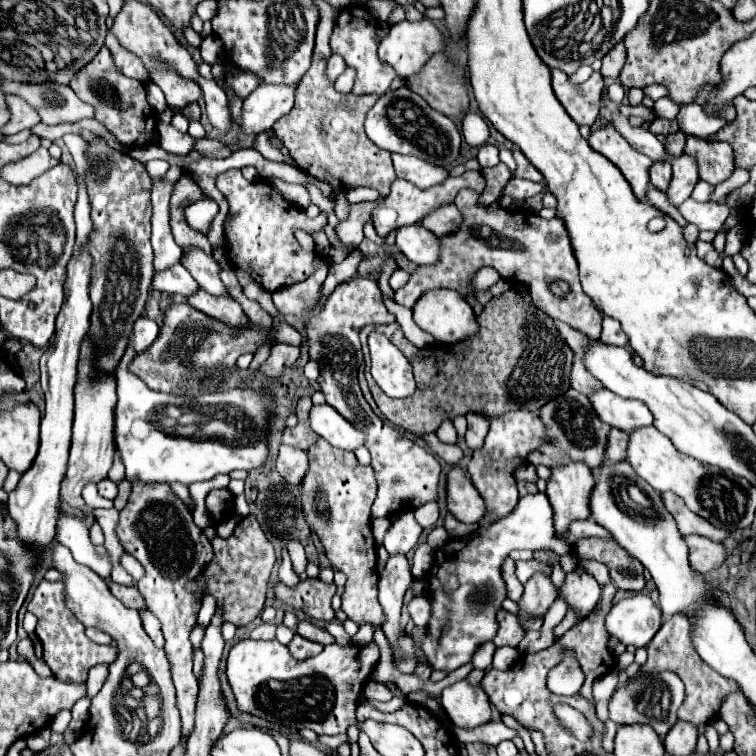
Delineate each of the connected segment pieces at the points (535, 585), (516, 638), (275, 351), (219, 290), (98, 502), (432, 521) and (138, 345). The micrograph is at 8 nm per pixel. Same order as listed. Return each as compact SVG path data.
M544 574L532 576L524 584L524 594L518 602L518 606L520 606L520 614L518 614L520 626L524 628L524 624L530 618L542 618L546 614L546 610L552 606L554 600L556 600L556 586L550 582L550 578L544 576Z
M498 610L496 620L498 620L498 632L494 636L496 648L502 648L502 646L516 648L520 644L520 640L524 638L524 634L520 634L520 626L516 622L516 616L506 610Z
M274 344L274 346L270 346L268 360L260 366L260 372L266 378L270 378L270 380L280 380L284 370L290 368L298 360L298 356L300 356L300 348L298 346Z
M188 248L184 250L180 262L186 266L186 270L192 274L192 278L200 284L202 290L214 294L214 296L228 296L226 294L226 288L220 280L220 262L212 256L212 254L206 254L202 248Z
M88 484L88 486L84 488L82 498L84 498L84 502L86 502L88 506L92 506L92 508L112 508L112 506L114 506L112 500L106 500L106 498L102 498L102 496L98 494L98 490L96 490L94 484Z
M435 501L428 502L413 510L416 521L424 528L433 528L440 516L438 503Z
M142 316L140 322L136 322L134 326L134 334L132 334L132 348L136 352L144 352L158 334L158 324L154 320L150 320L148 316Z

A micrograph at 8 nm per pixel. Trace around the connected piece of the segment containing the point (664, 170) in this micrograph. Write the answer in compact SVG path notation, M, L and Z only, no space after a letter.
M660 160L660 162L654 162L650 166L650 182L658 190L664 192L668 188L670 176L672 176L672 164L670 164L670 160Z

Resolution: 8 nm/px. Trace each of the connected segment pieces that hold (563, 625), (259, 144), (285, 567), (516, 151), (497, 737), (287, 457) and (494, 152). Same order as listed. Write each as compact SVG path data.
M568 610L568 612L566 612L566 616L564 616L564 620L562 620L562 622L560 622L560 624L554 628L554 638L558 640L558 638L560 638L564 632L568 632L568 630L570 630L570 628L572 628L576 622L578 622L576 614L574 614L572 610Z
M264 132L256 136L252 148L260 152L268 160L284 162L290 164L291 166L294 166L295 168L299 168L298 164L296 164L296 162L294 162L291 157L285 157L284 155L282 155L280 150L274 148L270 144L268 137L265 135Z
M282 552L282 566L280 566L280 570L278 570L278 574L280 574L280 580L282 580L282 584L286 584L286 586L290 586L290 588L294 588L298 582L300 582L300 578L298 578L298 574L292 570L292 564L290 564L290 558L288 558L288 554L286 552Z
M512 148L512 154L514 154L514 160L516 160L516 164L518 164L518 168L516 168L516 178L526 178L526 180L532 180L532 182L542 182L544 178L542 178L542 174L526 160L526 156L520 152L520 148Z
M488 722L484 726L478 726L474 730L454 730L456 738L464 744L468 742L484 742L484 744L492 744L496 746L500 740L512 740L514 736L518 736L516 730L504 726L502 722Z
M280 446L280 454L276 460L278 474L292 484L300 484L300 478L304 478L308 470L308 458L306 452L292 446Z
M484 144L482 150L478 150L478 162L480 166L496 166L500 160L498 160L498 148L492 146L492 144Z

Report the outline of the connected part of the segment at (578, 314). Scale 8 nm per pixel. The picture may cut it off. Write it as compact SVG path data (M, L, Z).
M470 188L460 190L454 204L462 214L462 224L452 234L440 238L438 262L416 266L408 284L394 292L394 300L398 304L412 308L424 292L436 288L458 290L462 292L462 296L466 296L468 278L472 278L472 274L476 274L480 266L490 264L500 272L502 278L522 282L532 294L534 304L550 318L562 320L568 326L588 334L590 338L600 338L602 314L594 308L592 300L580 286L568 232L558 218L544 220L532 210L490 210L488 206L480 204L480 194Z

